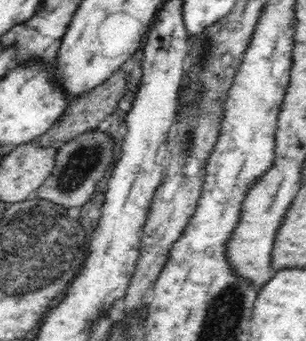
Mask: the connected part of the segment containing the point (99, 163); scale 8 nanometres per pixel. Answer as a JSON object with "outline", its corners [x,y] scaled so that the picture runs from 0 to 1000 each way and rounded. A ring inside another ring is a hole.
{"outline":[[[310,370],[307,381],[284,381],[275,393],[252,396],[196,425],[167,510],[114,572],[127,584],[229,604],[235,613],[268,610],[278,595],[294,592],[310,563],[310,540],[337,519],[359,516],[366,499],[376,499],[376,478],[392,460],[382,440],[402,428],[402,413],[369,405],[356,387],[359,378],[337,381],[337,370]]]}

